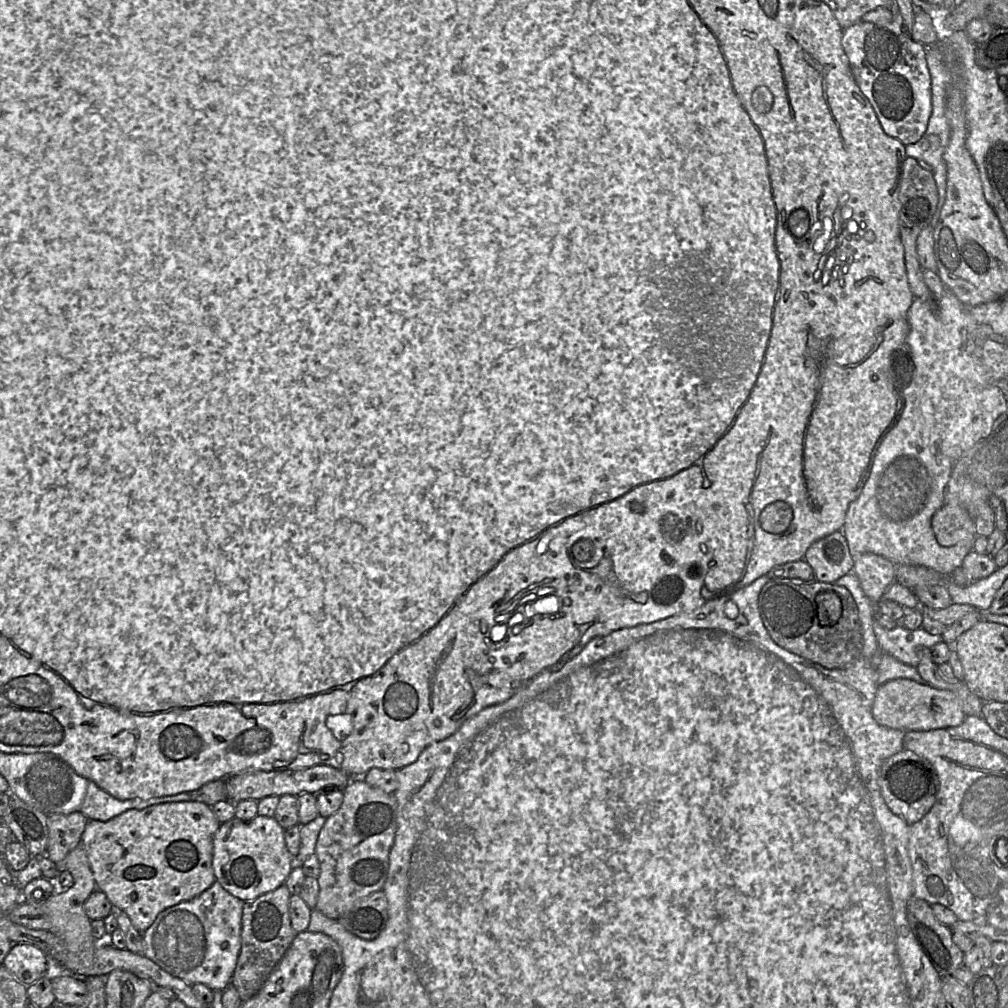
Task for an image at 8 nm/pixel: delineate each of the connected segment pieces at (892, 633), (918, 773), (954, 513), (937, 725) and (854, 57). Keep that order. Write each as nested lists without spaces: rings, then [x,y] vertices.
[[[876,619],[873,622],[873,630],[879,647],[900,662],[916,667],[920,661],[916,648],[918,646],[930,649],[936,643],[942,641],[941,635],[931,635],[922,627],[909,630],[900,623],[894,629],[882,628]]]
[[[905,748],[883,761],[878,782],[888,808],[908,825],[919,821],[929,812],[939,790],[939,778],[934,766],[927,759]]]
[[[944,505],[932,517],[937,542],[944,547],[956,545],[966,538],[977,538],[975,520],[959,505]]]
[[[905,678],[889,680],[878,687],[872,715],[878,724],[904,732],[955,727],[966,717],[957,697],[951,691]]]
[[[862,21],[843,29],[841,45],[853,77],[870,102],[883,131],[905,146],[919,141],[932,113],[926,46],[901,33],[892,23],[878,25]]]

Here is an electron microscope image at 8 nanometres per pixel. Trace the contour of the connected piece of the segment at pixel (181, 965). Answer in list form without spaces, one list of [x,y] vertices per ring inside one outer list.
[[[216,880],[193,899],[182,901],[158,914],[153,924],[143,932],[143,955],[190,985],[202,983],[212,990],[224,990],[231,984],[241,951],[243,907],[244,901],[230,894]]]

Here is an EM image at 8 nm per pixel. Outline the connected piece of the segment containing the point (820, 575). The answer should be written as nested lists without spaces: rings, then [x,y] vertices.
[[[836,531],[814,542],[803,558],[812,568],[814,580],[835,583],[852,572],[854,559],[841,531]]]

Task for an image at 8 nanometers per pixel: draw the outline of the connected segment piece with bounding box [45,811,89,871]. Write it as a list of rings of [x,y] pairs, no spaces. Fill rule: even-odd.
[[[81,811],[47,817],[49,837],[45,854],[60,871],[66,870],[63,869],[63,862],[74,848],[81,845],[89,819]]]

